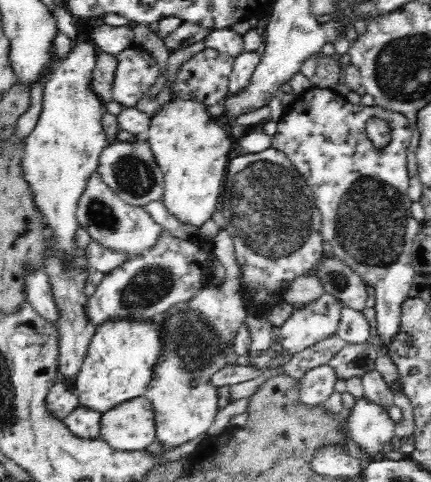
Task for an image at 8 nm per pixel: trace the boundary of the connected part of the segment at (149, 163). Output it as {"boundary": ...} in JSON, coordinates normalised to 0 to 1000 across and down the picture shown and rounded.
{"boundary":[[[336,284],[253,299],[232,322],[227,359],[265,402],[295,423],[334,429],[348,419],[381,415],[381,365]]]}

